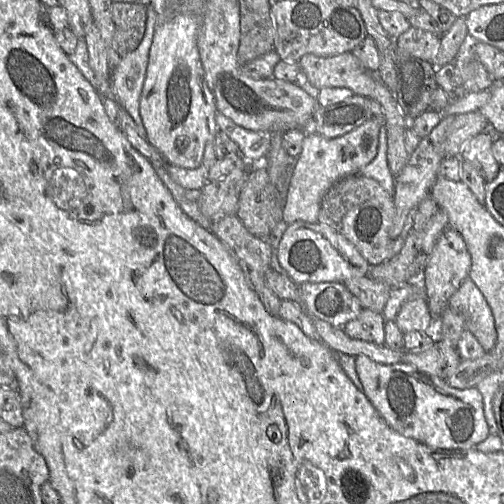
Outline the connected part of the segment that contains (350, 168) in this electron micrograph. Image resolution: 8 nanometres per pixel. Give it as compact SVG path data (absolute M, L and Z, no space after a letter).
M366 120L351 132L332 139L306 134L302 151L294 160L282 221L289 225L294 222L318 223L321 202L329 188L341 178L357 175L376 157L382 126L381 122Z

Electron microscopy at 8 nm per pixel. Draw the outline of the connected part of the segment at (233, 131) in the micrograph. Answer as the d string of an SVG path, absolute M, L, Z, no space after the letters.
M221 113L216 114L215 121L218 129L238 145L241 156L251 167L256 167L266 159L272 140L270 131L245 129Z

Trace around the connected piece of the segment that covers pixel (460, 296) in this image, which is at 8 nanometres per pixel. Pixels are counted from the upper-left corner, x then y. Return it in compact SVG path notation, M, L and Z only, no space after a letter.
M465 278L448 302L448 307L461 314L467 330L474 335L484 350L490 351L496 343L494 318L483 294L469 278Z

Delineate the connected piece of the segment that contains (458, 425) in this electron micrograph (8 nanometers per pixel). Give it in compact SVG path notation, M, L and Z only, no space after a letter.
M365 355L355 356L355 369L364 395L386 423L405 437L413 438L434 449L456 450L472 448L490 434L484 416L483 398L476 386L466 389L454 388L445 379L422 373L402 361L395 364L382 364Z

